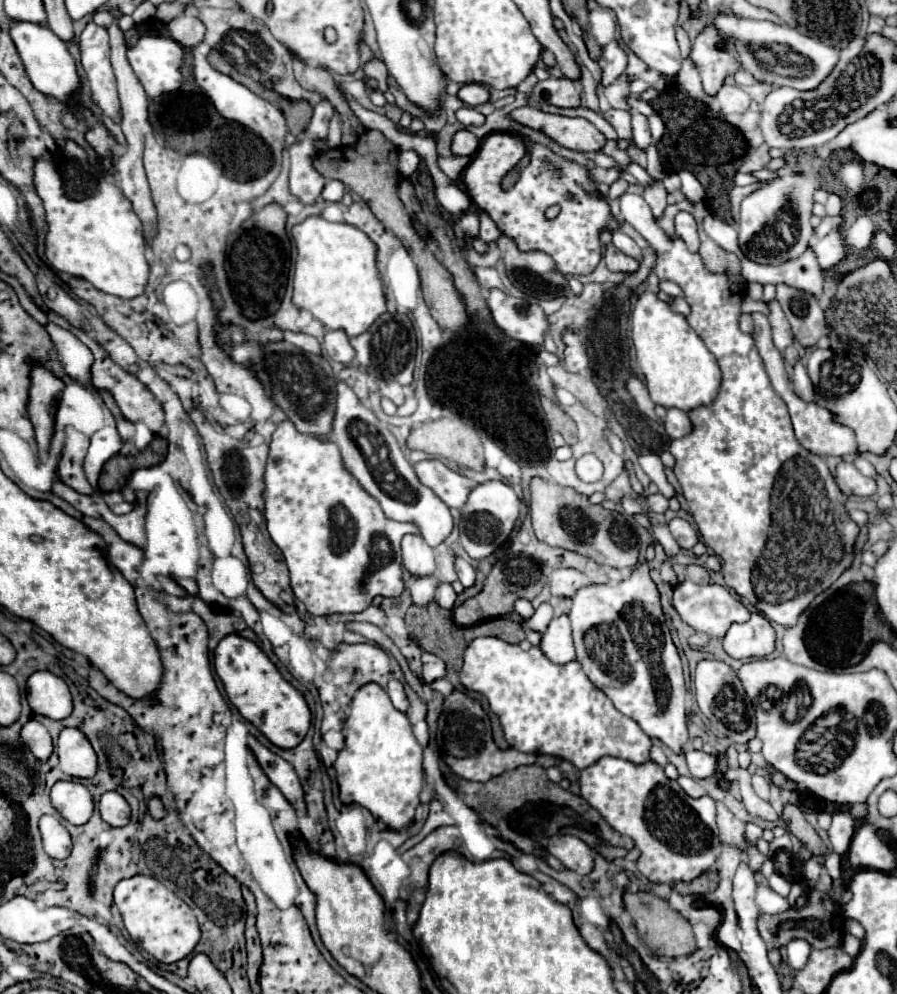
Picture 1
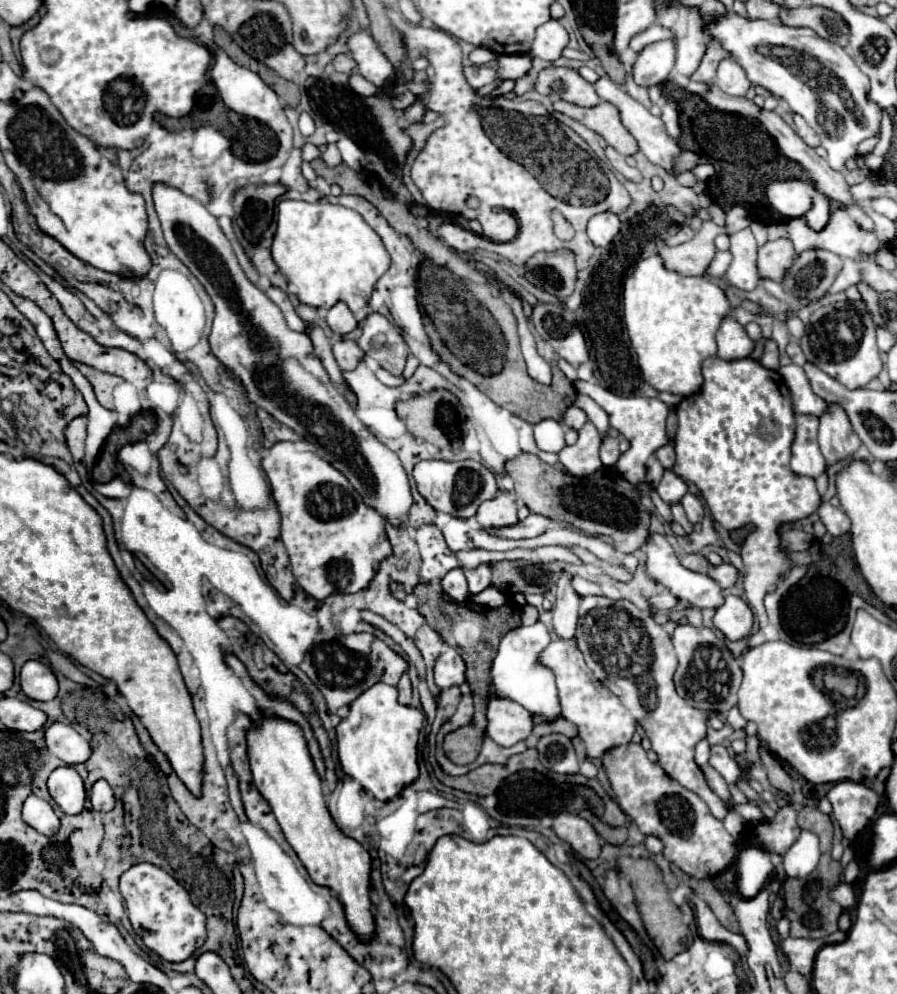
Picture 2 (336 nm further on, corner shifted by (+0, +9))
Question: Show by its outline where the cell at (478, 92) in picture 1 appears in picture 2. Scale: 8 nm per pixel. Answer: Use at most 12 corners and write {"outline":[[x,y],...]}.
{"outline":[[525,54],[497,58],[497,78],[517,80],[531,68]]}

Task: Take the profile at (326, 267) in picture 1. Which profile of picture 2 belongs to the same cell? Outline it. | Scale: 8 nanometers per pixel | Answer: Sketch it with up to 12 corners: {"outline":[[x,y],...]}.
{"outline":[[279,204],[273,260],[303,304],[353,314],[389,270],[363,216]]}

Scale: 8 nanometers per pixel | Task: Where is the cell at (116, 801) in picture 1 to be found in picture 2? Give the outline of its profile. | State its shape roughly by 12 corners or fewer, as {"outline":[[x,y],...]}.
{"outline":[[97,780],[89,792],[99,812],[113,810],[115,796],[105,780]]}

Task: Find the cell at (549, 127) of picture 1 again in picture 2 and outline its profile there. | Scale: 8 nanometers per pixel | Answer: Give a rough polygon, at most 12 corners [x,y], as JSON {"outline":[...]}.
{"outline":[[565,100],[553,108],[603,136],[623,156],[637,142],[621,124],[617,108],[601,102],[581,108]]}

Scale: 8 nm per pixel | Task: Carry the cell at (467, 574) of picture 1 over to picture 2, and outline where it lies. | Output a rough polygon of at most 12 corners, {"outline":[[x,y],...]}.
{"outline":[[489,564],[465,570],[469,590],[479,594],[491,584]]}

